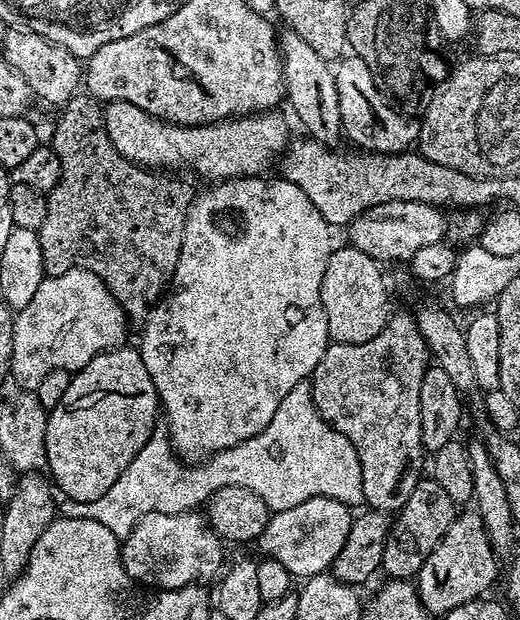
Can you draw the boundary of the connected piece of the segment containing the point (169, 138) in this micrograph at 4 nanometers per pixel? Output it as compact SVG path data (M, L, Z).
M109 101L103 105L105 131L113 139L113 147L130 161L144 167L188 165L203 177L218 183L233 177L253 177L264 172L271 160L282 154L289 144L287 121L279 111L263 111L258 115L236 115L225 121L207 125L176 125L133 107L133 103Z

